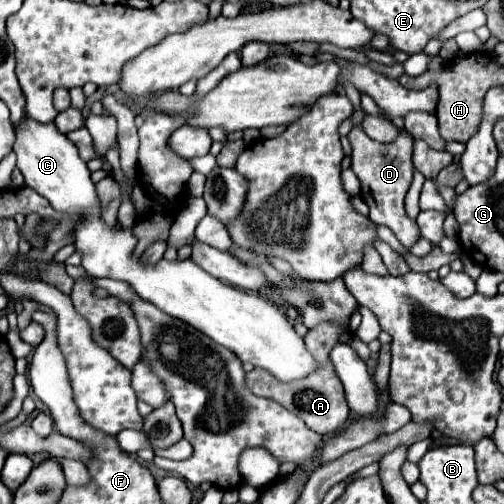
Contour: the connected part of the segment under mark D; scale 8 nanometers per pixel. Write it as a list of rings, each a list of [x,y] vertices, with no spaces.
[[[357,111],[351,115],[351,119],[355,123],[349,133],[349,141],[351,141],[351,149],[353,149],[351,151],[351,169],[355,171],[355,175],[361,181],[361,197],[369,205],[369,219],[373,223],[387,225],[397,235],[397,239],[409,249],[421,237],[417,223],[411,221],[403,209],[403,199],[405,199],[405,193],[413,179],[413,163],[411,163],[413,137],[409,133],[401,131],[393,143],[389,143],[389,145],[377,143],[363,133],[363,129],[361,129],[363,115],[365,115],[363,111]]]

